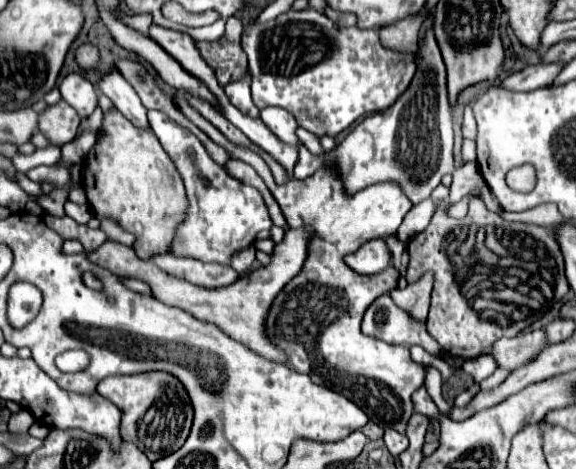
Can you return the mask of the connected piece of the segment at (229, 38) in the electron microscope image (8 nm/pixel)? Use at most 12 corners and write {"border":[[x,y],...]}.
{"border":[[229,17],[221,41],[197,43],[221,87],[241,77],[241,19]]}

